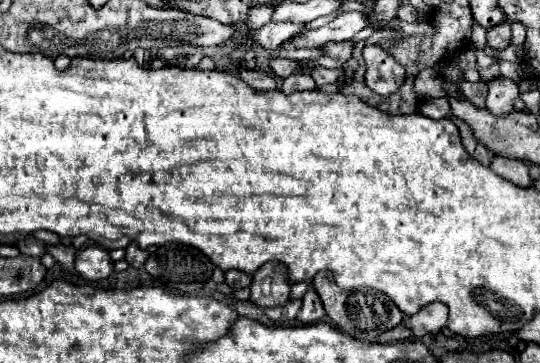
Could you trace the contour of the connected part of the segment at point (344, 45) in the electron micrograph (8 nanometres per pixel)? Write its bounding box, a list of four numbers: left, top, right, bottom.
[324,42,354,64]

